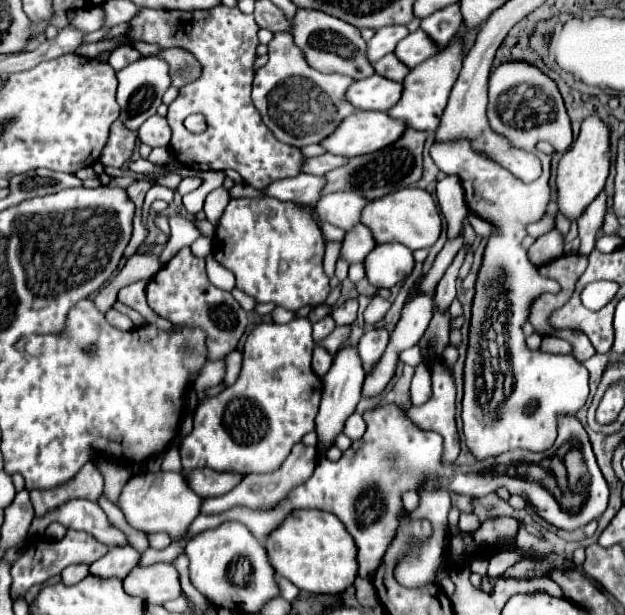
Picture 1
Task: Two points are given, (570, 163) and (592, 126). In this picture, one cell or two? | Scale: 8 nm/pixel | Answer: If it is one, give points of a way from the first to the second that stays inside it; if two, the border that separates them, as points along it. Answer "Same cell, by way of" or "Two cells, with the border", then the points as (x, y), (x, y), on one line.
Same cell, by way of (591, 151)

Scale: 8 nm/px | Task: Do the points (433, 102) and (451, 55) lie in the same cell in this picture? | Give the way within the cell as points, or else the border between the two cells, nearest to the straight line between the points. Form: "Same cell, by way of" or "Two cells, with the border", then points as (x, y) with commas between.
Same cell, by way of (427, 96)

